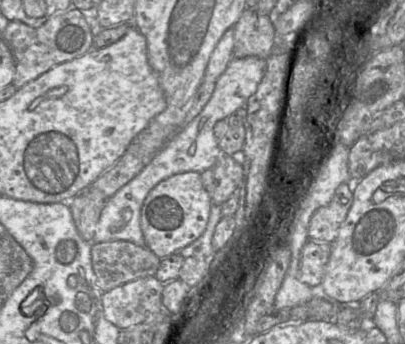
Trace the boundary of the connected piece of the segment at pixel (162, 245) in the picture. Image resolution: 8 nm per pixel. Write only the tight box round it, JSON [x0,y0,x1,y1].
[140,172,212,259]

